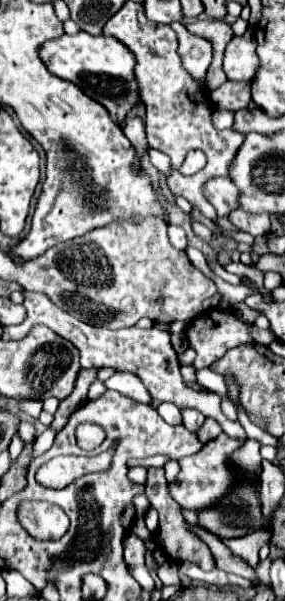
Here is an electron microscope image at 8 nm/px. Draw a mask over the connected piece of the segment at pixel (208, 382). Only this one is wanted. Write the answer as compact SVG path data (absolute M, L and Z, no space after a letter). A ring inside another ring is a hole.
M207 368L207 379L202 379L205 375L206 372L204 370L196 370L196 378L199 384L213 393L216 393L220 398L229 398L228 388L222 376L215 373L210 368Z

